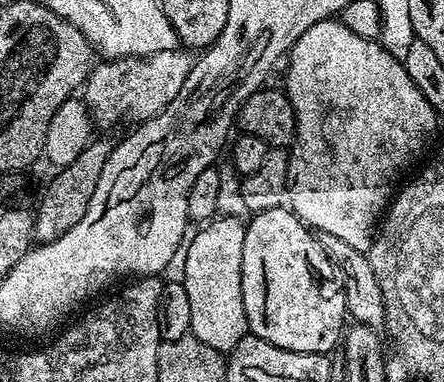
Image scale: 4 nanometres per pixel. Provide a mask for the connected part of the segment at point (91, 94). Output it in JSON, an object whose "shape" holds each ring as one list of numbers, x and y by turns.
{"shape":[[174,50,156,56,124,56,122,60,105,58,94,63,89,79,83,85,83,101,92,123,98,129,109,128,120,120,144,122,158,116,179,90,183,90,183,82,187,82,187,74,193,69,193,61,194,57,188,51]]}

